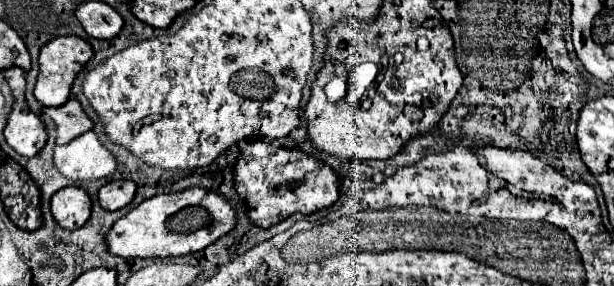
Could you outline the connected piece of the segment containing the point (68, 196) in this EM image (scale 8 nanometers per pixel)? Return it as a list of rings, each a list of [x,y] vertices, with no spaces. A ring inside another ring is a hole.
[[[79,186],[63,188],[53,196],[51,212],[63,228],[67,228],[67,230],[79,228],[91,216],[91,198]]]

